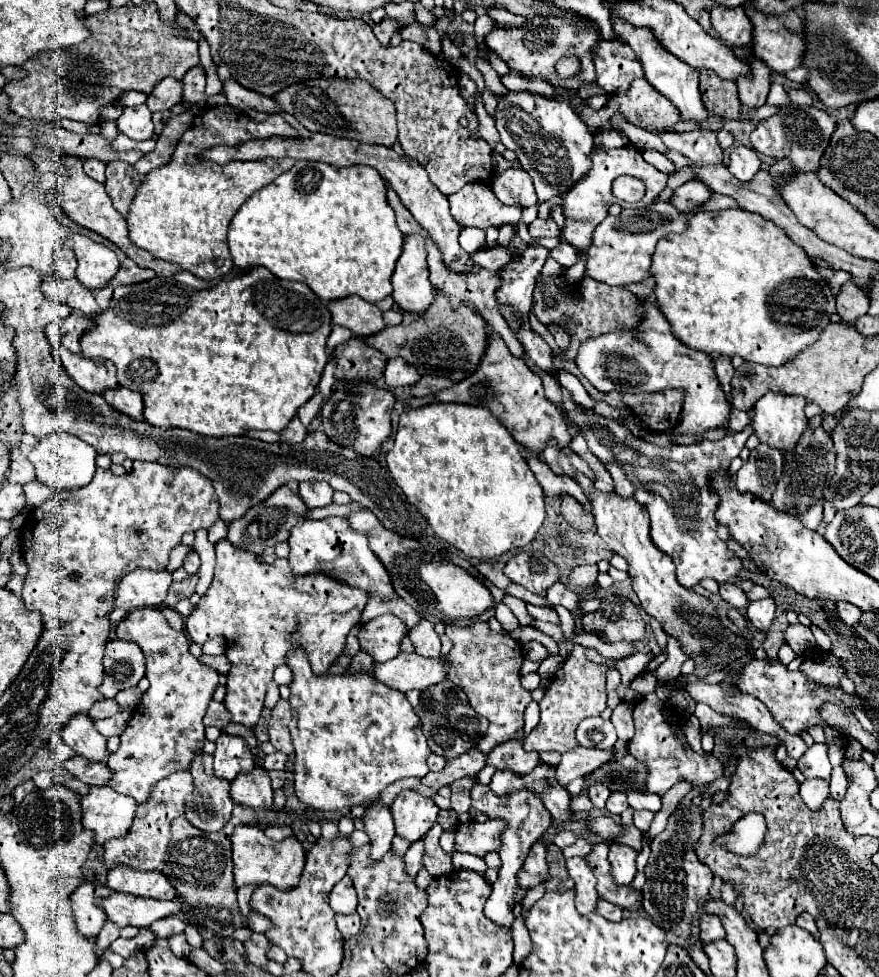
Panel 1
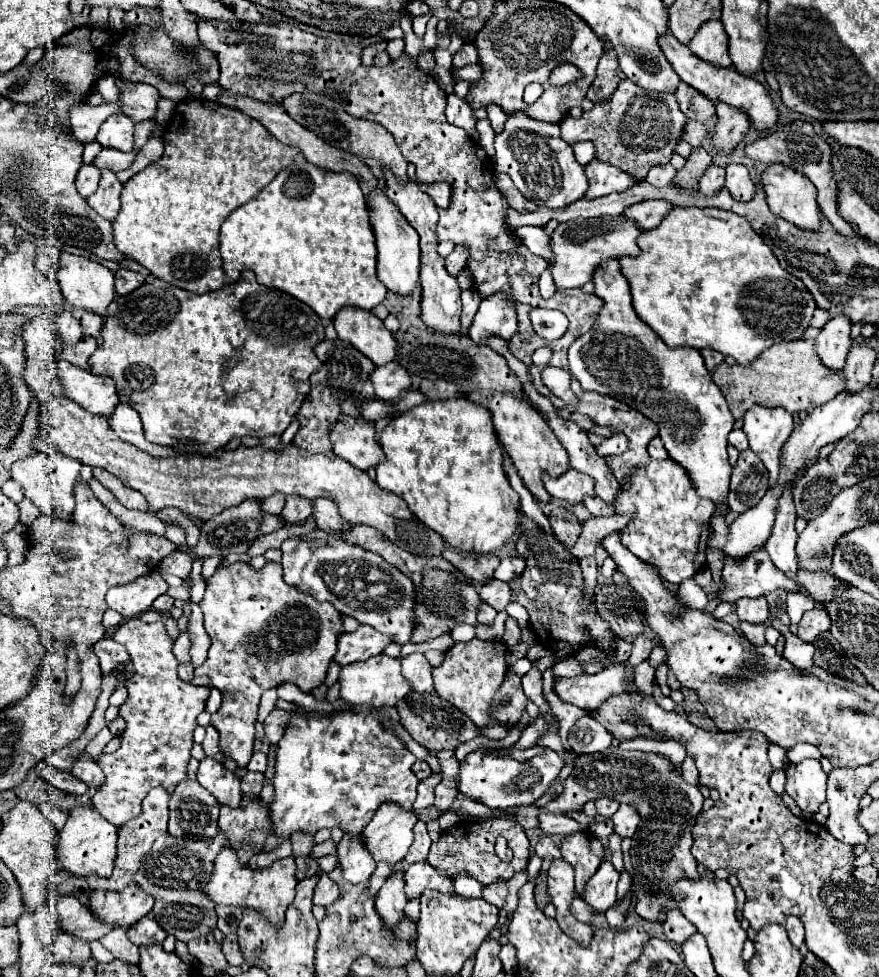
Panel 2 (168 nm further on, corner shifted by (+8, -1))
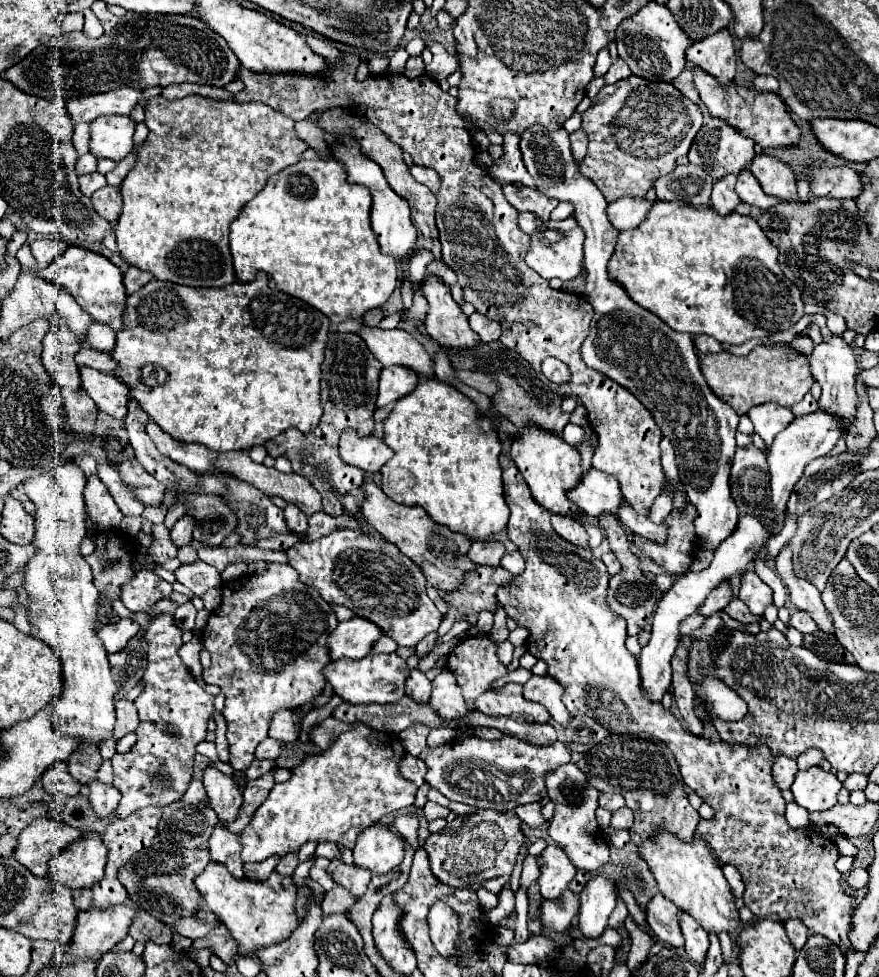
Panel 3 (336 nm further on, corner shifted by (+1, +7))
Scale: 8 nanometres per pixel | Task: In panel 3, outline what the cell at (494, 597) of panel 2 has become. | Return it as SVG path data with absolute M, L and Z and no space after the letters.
M498 604L498 612L494 614L494 626L492 626L492 630L490 630L490 638L496 642L496 644L502 644L506 638L508 638L508 628L506 628L506 620L508 620L508 616L506 616L506 612L504 612L504 608Z

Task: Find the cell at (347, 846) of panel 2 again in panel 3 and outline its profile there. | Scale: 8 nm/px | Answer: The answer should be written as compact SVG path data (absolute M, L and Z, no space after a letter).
M334 860L330 864L330 876L338 886L346 888L354 898L360 898L366 892L366 886L372 878L370 872L366 872L364 868L346 866L342 860Z

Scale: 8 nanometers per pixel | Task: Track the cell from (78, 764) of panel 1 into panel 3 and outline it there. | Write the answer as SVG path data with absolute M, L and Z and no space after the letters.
M56 762L52 764L44 774L42 774L42 786L46 788L46 792L50 792L56 798L66 798L66 796L76 796L80 794L82 784L78 784L70 772L68 772L68 764L66 762Z

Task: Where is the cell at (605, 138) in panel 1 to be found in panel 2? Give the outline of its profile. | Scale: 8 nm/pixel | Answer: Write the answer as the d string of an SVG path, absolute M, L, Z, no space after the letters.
M575 142L573 150L575 150L575 156L577 156L579 164L587 164L595 156L595 148L593 148L591 142Z

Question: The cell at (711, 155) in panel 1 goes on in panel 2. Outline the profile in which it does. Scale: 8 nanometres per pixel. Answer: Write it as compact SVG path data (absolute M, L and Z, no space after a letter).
M711 164L707 172L703 172L703 176L699 178L699 190L703 190L703 194L717 192L723 186L723 180L725 180L725 168Z

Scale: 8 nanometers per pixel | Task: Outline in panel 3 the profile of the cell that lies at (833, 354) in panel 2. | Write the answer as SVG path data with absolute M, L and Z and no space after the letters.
M832 336L830 342L818 344L812 354L810 354L810 372L814 380L822 386L822 396L820 396L820 410L832 412L832 416L838 416L842 420L842 430L850 428L854 420L854 412L858 408L858 394L854 388L854 376L858 372L856 364L856 354L854 350L842 340L842 336Z

